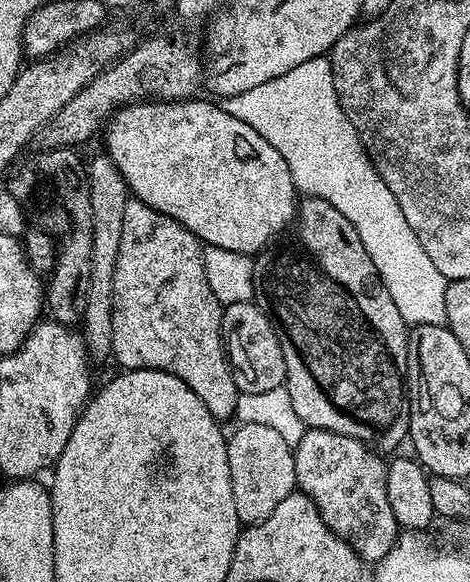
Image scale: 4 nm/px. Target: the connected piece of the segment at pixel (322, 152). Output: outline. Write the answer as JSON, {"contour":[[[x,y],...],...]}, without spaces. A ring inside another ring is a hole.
{"contour":[[[327,55],[310,58],[310,62],[302,62],[286,74],[254,86],[254,90],[223,97],[222,106],[226,114],[234,114],[238,122],[258,130],[286,158],[297,193],[330,202],[358,230],[374,270],[378,270],[390,298],[394,298],[394,306],[398,306],[398,314],[409,326],[447,325],[446,290],[450,281],[438,274],[438,266],[422,250],[422,242],[410,230],[410,222],[406,222],[406,214],[402,214],[390,186],[376,173],[354,122],[340,105]]]}

